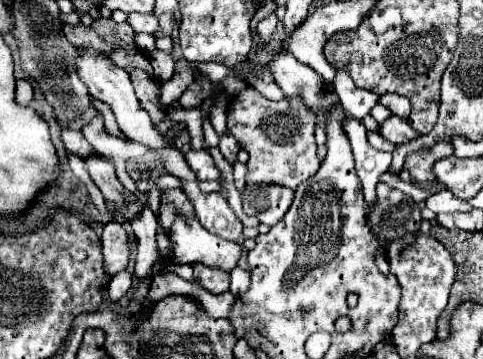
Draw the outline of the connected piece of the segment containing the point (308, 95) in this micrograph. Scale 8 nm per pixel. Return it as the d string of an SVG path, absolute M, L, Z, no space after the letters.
M285 51L285 55L277 55L273 53L273 59L271 59L273 67L271 67L271 73L273 73L273 79L275 83L283 89L283 93L287 97L299 97L305 107L309 107L315 115L315 138L318 146L324 145L327 141L327 121L329 121L329 113L333 111L335 105L339 105L339 99L337 99L337 93L333 91L331 85L327 85L321 75L317 75L311 67L305 67L303 63L299 63L289 51Z

